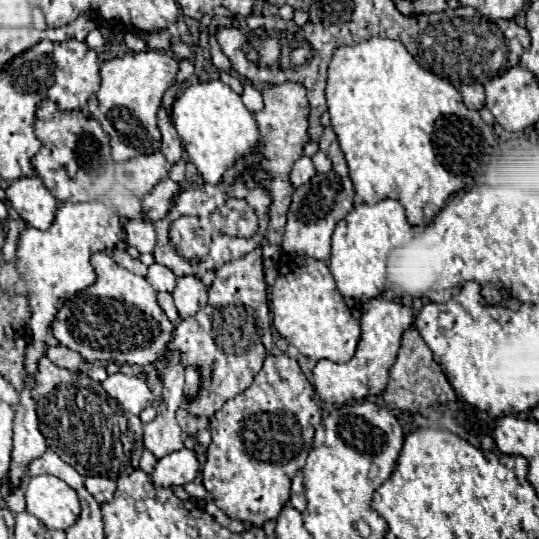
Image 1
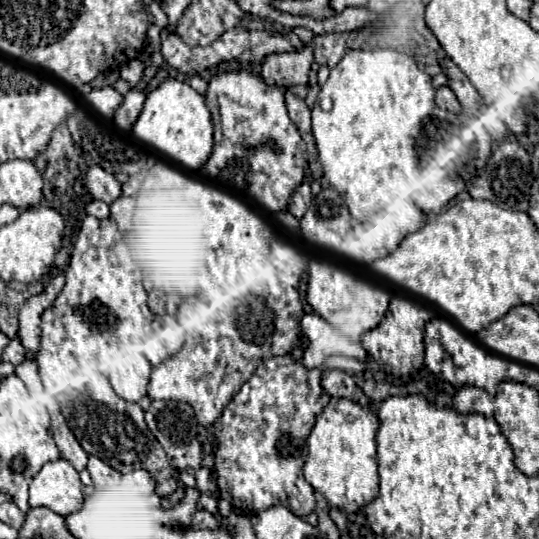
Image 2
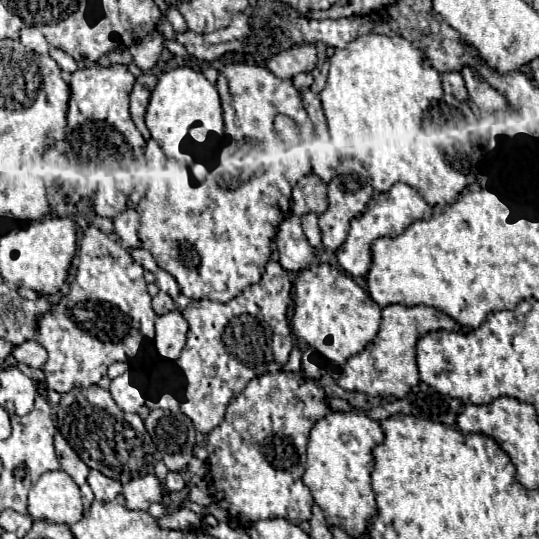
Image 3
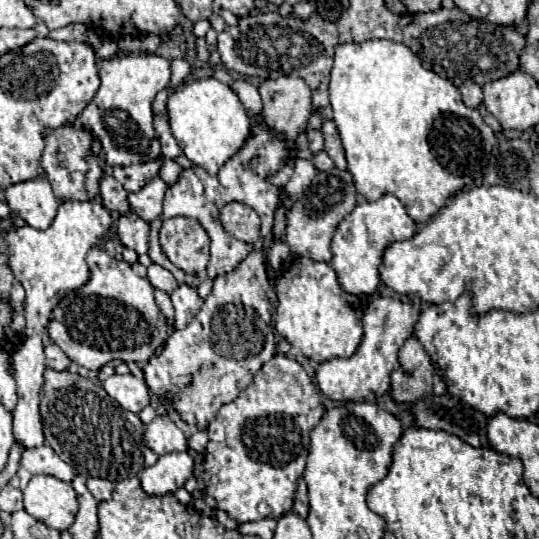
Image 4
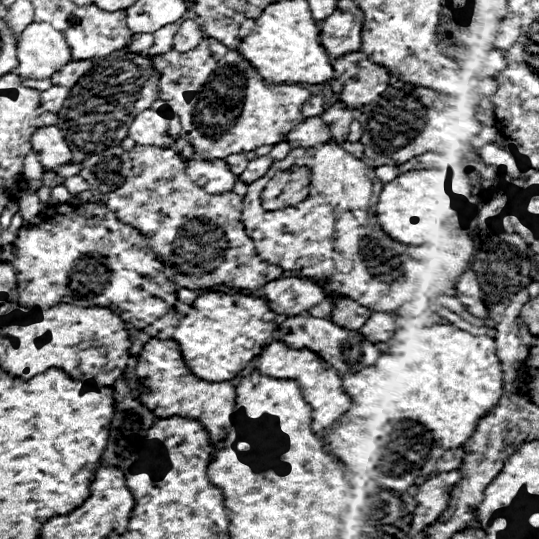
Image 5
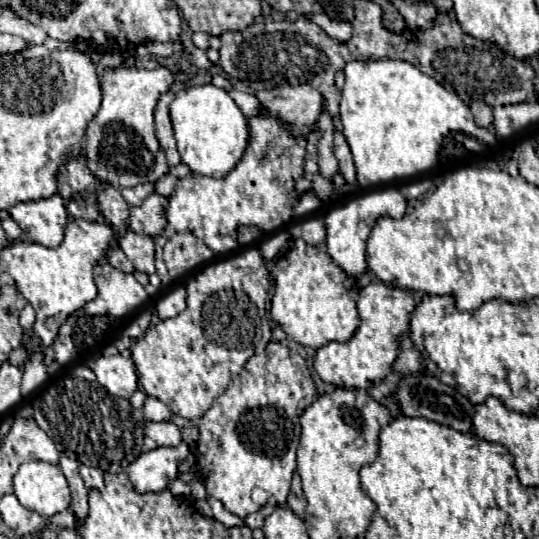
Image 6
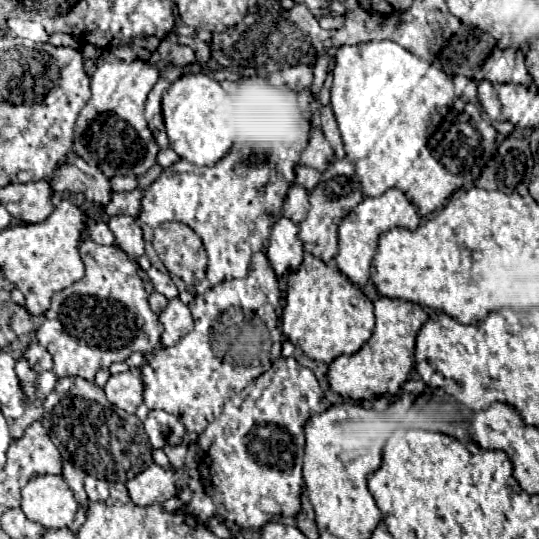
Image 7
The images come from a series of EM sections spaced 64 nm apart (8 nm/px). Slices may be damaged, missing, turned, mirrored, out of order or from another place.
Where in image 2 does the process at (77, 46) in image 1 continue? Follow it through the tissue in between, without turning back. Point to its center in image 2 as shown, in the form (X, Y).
(15, 87)

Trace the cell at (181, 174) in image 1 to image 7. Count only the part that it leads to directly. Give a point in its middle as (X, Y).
(146, 180)

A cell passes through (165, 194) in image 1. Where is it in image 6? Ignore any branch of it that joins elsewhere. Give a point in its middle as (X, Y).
(151, 219)

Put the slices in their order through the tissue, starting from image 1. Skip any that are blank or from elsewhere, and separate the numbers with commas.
1, 4, 6, 7, 5, 3, 2

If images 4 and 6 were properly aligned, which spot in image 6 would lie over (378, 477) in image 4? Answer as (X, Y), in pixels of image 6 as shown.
(371, 464)

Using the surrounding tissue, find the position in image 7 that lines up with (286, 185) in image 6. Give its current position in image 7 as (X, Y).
(278, 170)

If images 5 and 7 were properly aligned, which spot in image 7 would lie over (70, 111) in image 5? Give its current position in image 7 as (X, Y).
(108, 471)

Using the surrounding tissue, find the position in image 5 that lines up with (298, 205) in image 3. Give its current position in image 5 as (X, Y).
(331, 300)

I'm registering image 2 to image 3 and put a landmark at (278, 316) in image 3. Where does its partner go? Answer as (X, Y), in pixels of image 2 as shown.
(289, 290)

